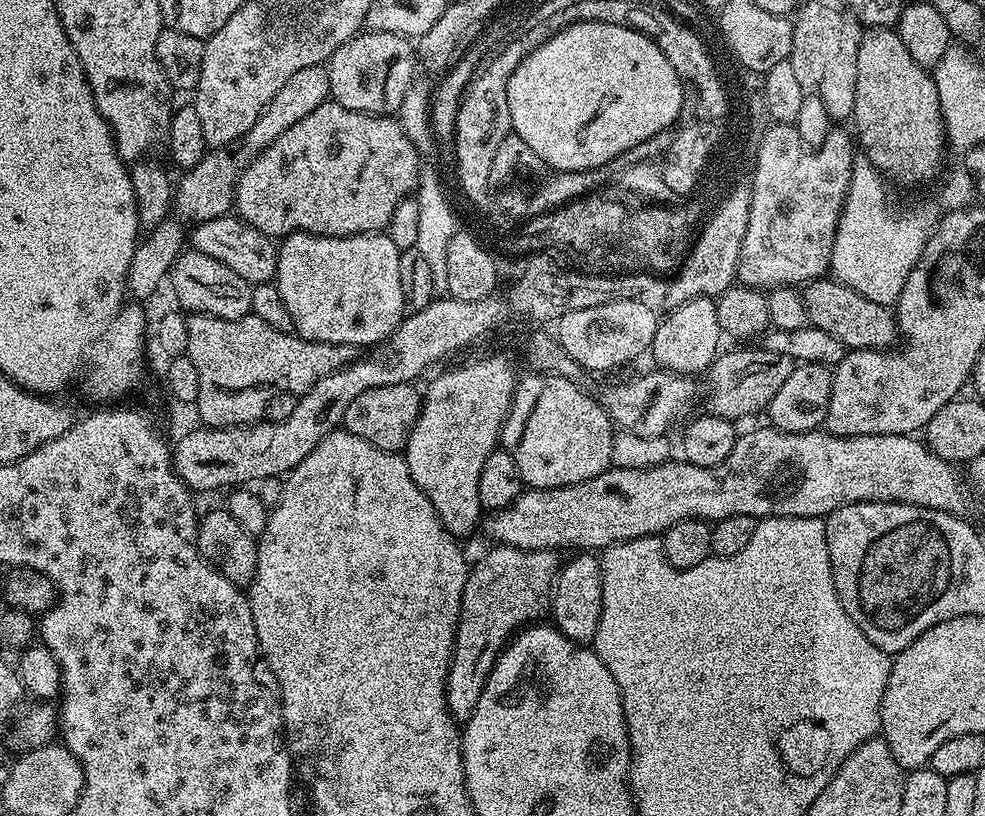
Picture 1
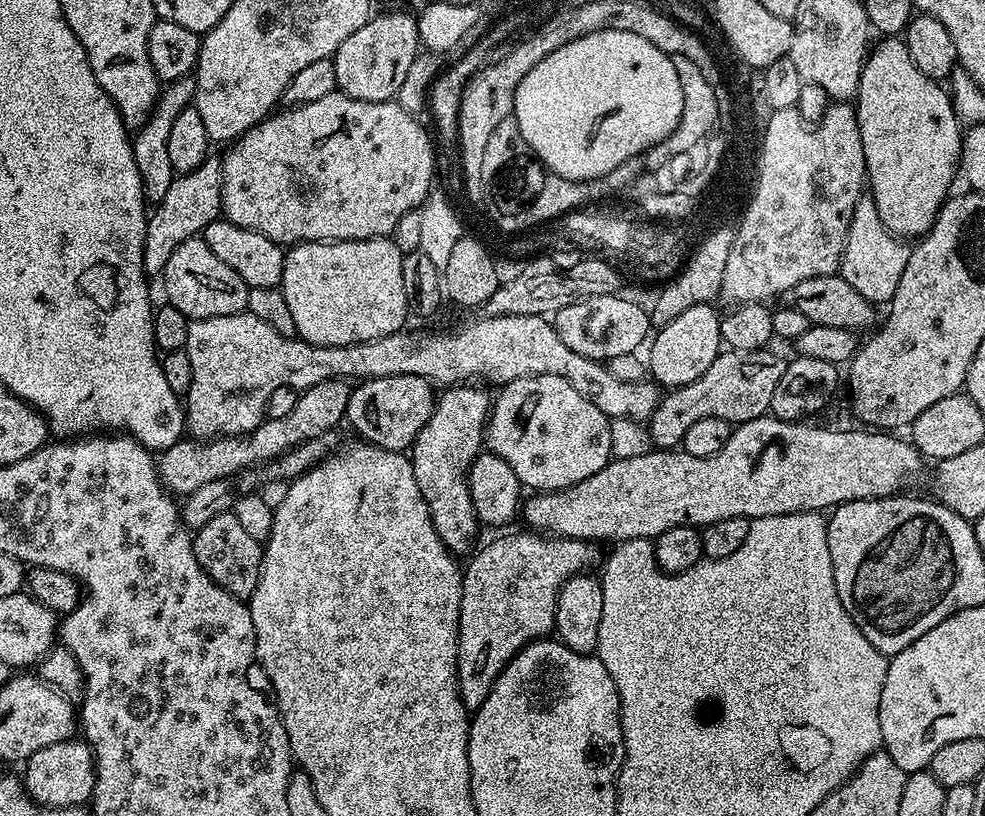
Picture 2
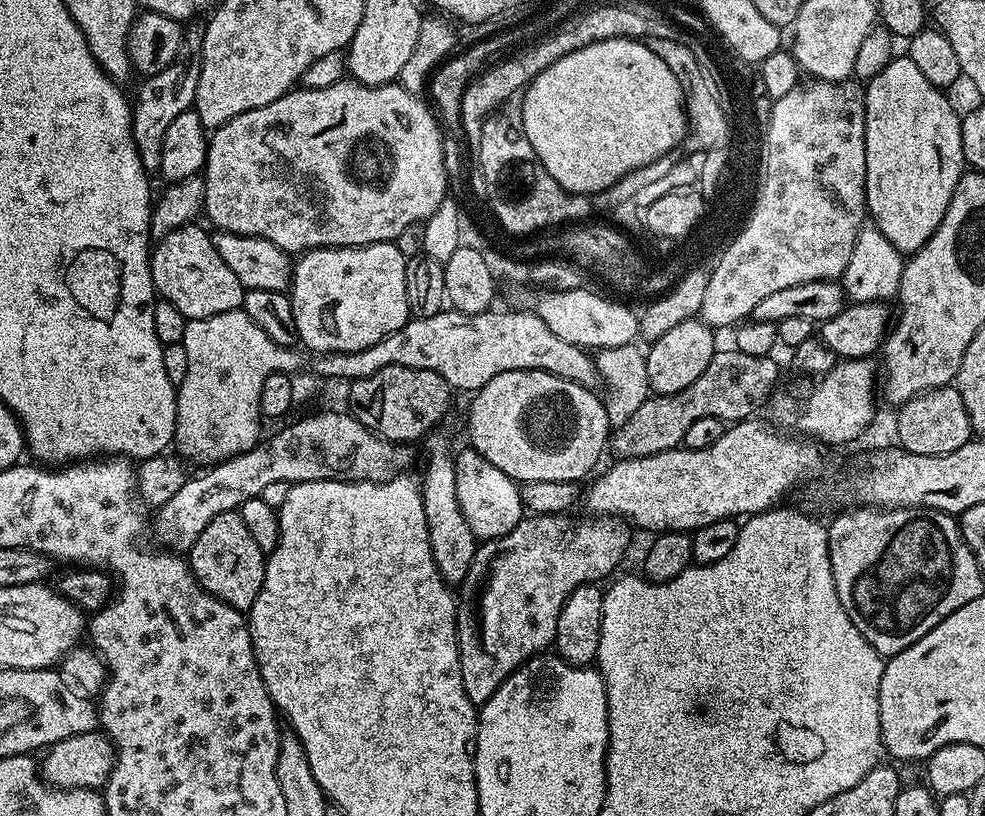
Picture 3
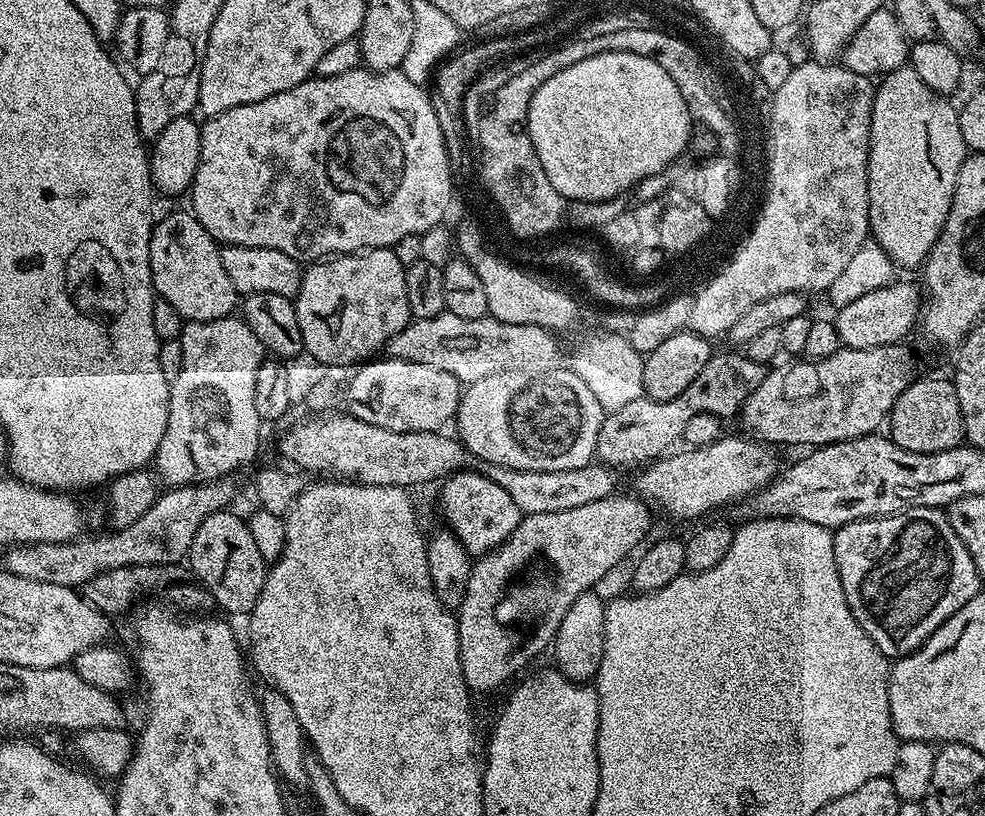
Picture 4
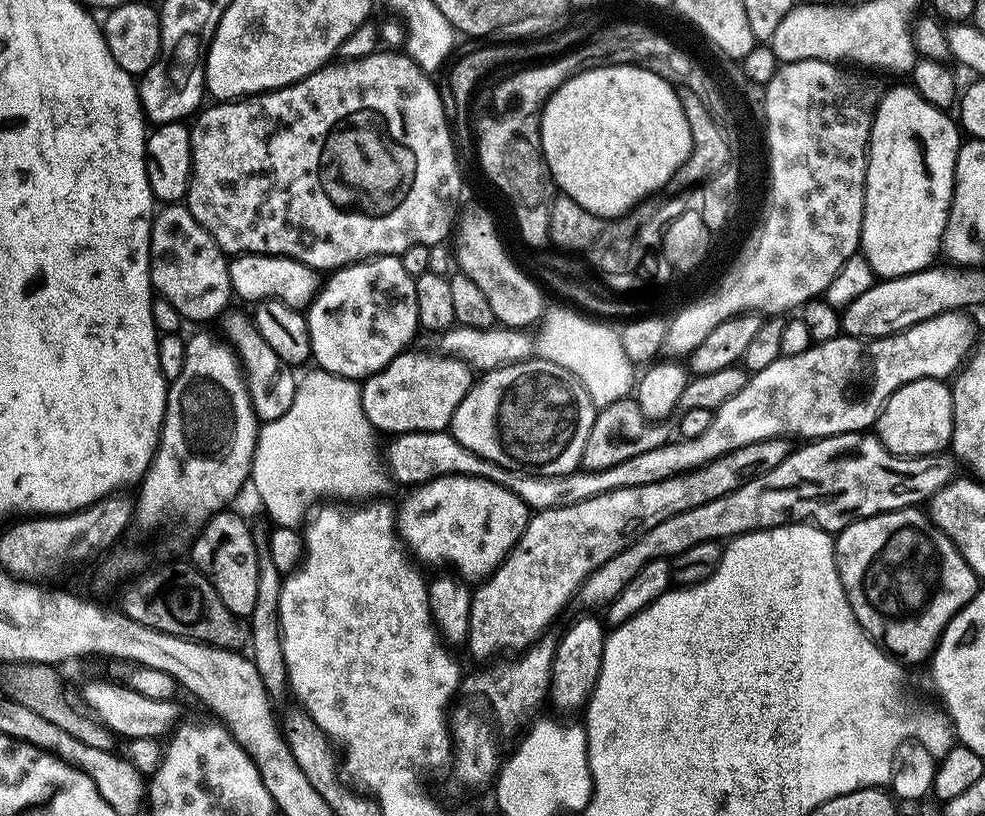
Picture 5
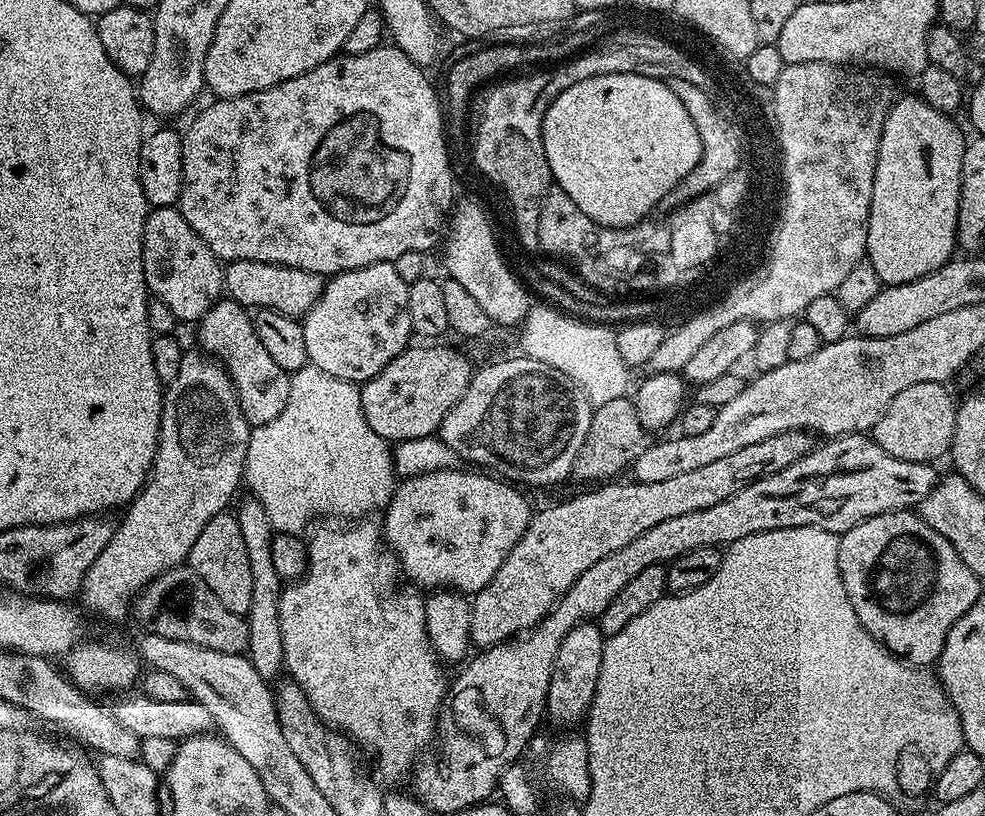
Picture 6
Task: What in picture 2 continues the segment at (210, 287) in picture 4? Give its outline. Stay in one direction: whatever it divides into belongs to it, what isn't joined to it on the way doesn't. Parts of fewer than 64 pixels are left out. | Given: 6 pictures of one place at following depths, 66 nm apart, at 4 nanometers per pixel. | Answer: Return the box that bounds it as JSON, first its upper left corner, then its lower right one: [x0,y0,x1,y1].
[162,236,249,320]

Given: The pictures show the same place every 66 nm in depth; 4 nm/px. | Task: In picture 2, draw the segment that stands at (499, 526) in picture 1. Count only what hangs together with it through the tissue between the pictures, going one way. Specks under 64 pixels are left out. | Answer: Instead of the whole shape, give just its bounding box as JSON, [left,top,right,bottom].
[522,414,926,542]

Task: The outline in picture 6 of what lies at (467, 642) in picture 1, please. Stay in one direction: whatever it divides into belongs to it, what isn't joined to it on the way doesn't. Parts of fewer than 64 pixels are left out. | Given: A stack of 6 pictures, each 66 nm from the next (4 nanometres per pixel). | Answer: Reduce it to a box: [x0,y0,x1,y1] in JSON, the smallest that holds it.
[471,429,814,649]

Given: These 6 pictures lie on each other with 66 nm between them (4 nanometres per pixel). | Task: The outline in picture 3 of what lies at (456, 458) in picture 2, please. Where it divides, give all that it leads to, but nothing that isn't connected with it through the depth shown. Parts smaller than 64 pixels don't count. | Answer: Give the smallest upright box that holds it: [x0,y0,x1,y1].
[422,435,478,586]

